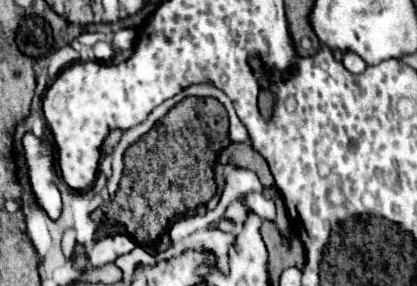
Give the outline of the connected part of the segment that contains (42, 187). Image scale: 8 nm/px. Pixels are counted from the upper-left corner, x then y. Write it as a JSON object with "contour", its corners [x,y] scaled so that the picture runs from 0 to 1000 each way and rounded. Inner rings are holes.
{"contour":[[[60,469],[55,483],[55,510],[60,510],[60,538],[65,538],[65,587],[70,587],[70,622],[74,622],[74,657],[89,685],[94,720],[108,727],[108,741],[122,762],[141,762],[146,748],[146,678],[132,650],[132,622],[127,622],[127,545],[118,524],[118,503],[103,497],[94,483],[84,483],[79,469]]]}

